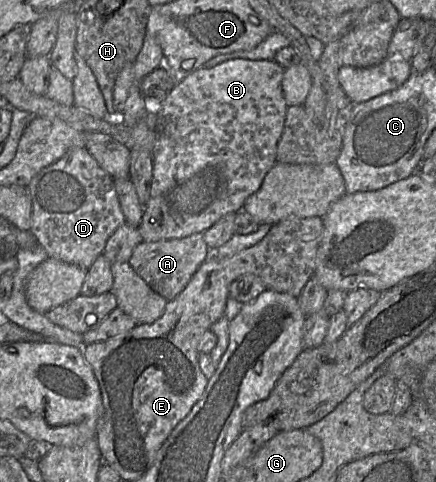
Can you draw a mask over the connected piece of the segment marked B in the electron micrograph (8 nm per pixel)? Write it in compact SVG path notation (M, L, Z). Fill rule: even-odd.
M243 58L227 60L211 68L200 67L183 77L169 91L166 97L157 104L155 107L156 141L152 149L153 178L150 198L144 206L142 222L139 226L143 241L157 242L166 239L184 238L200 232L203 233L227 214L242 210L246 199L260 188L266 174L277 162L277 145L283 130L288 107L282 90L284 70L285 68L275 60L250 60Z

